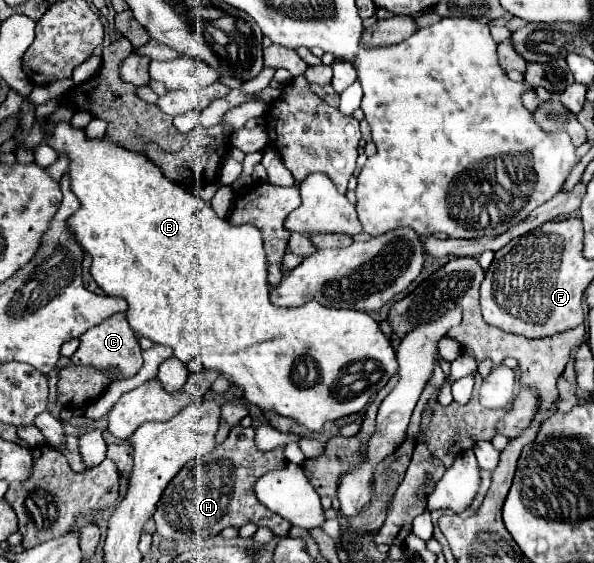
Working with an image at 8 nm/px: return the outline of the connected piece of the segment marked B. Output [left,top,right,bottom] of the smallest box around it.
[49,123,397,431]

